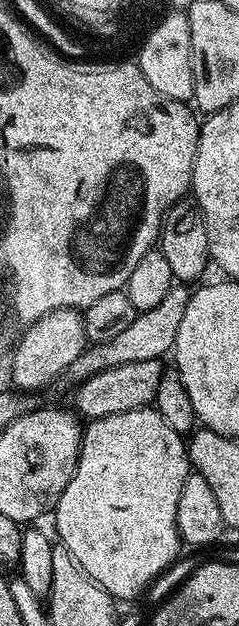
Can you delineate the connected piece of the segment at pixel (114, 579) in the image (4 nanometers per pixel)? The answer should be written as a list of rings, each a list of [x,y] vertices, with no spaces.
[[[152,406],[131,409],[127,413],[115,413],[102,419],[94,419],[84,428],[81,436],[81,452],[77,458],[77,465],[73,468],[73,476],[63,489],[63,493],[55,504],[57,511],[57,535],[60,546],[65,547],[72,553],[74,561],[83,568],[86,573],[107,593],[112,595],[114,600],[133,599],[160,571],[165,571],[173,563],[177,550],[183,547],[181,532],[177,526],[177,510],[179,509],[179,493],[183,493],[185,478],[191,473],[189,453],[186,440]]]

